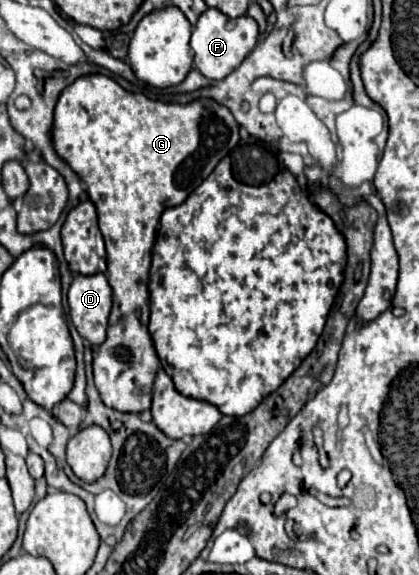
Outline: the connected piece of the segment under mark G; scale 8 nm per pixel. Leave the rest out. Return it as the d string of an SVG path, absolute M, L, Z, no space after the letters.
M85 74L57 100L51 140L57 156L85 182L97 208L107 246L105 278L113 288L107 340L93 358L95 386L105 406L141 414L151 408L159 356L149 336L149 266L155 226L167 206L179 206L239 142L239 124L229 108L211 98L187 104L151 100L127 92L113 78Z

